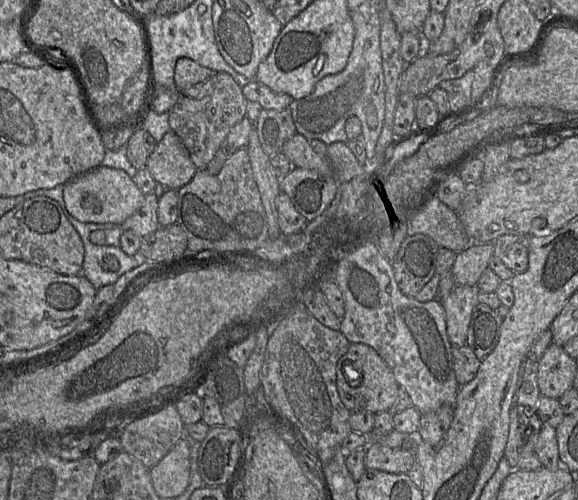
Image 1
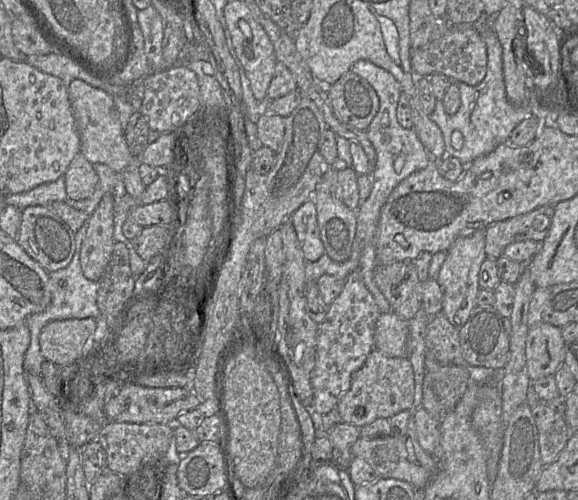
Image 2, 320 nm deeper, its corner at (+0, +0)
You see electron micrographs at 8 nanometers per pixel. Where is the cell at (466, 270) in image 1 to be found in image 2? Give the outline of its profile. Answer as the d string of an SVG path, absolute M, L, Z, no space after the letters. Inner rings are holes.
M542 206L527 214L488 225L485 228L487 257L497 259L507 245L517 241L541 243L549 231L553 214L554 206Z

